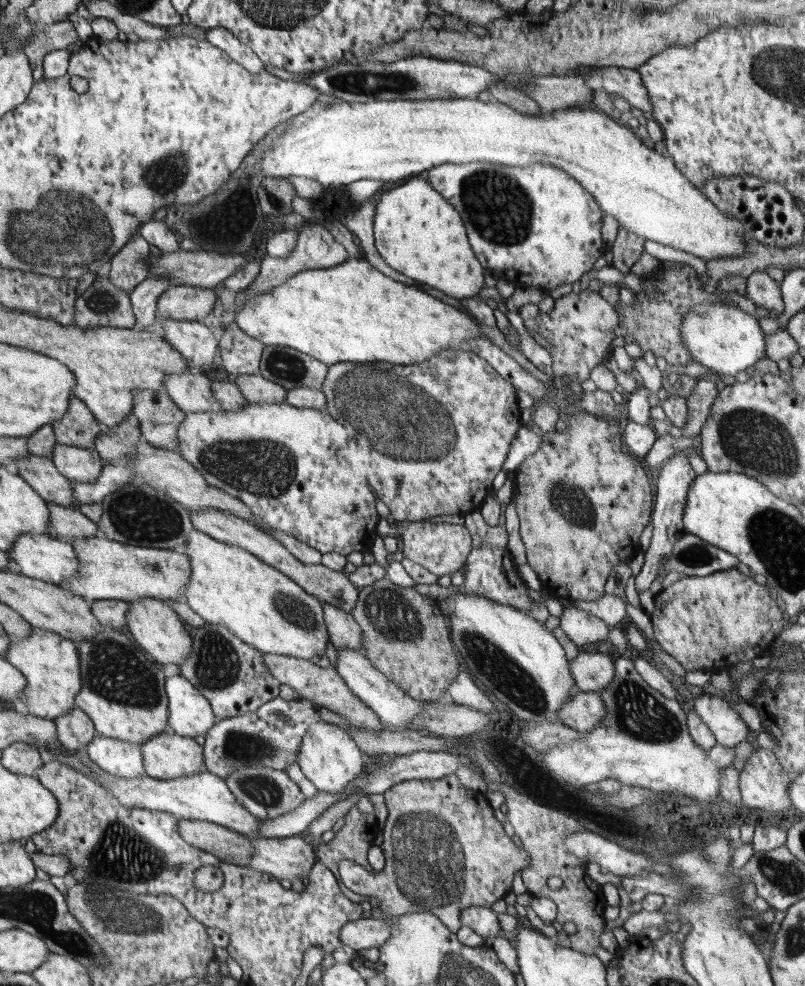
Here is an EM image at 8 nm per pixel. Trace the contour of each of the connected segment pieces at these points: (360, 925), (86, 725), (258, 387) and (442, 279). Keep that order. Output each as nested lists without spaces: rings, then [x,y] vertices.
[[[369,916],[345,924],[343,930],[339,932],[339,940],[343,942],[343,948],[361,952],[369,948],[381,948],[383,942],[389,940],[389,934],[391,934],[391,924],[387,924],[385,920],[373,920]]]
[[[73,708],[71,712],[53,718],[53,722],[55,732],[59,736],[59,744],[67,750],[85,750],[93,736],[97,736],[91,718],[81,708]]]
[[[259,374],[251,376],[235,376],[235,384],[241,390],[247,404],[267,402],[267,404],[283,404],[287,398],[287,390]]]
[[[413,176],[393,190],[379,192],[375,202],[373,238],[377,254],[387,266],[457,300],[467,300],[481,292],[485,268],[475,260],[473,248],[467,244],[461,218],[451,208],[451,202],[437,194],[427,180]]]

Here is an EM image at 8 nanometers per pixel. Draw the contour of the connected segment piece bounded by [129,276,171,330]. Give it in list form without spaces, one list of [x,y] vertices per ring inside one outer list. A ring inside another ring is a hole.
[[[153,276],[143,280],[141,284],[137,284],[131,292],[131,306],[133,306],[133,314],[135,314],[135,328],[145,328],[151,326],[159,314],[157,314],[157,300],[161,298],[161,294],[171,288],[171,280],[161,278],[161,276]]]

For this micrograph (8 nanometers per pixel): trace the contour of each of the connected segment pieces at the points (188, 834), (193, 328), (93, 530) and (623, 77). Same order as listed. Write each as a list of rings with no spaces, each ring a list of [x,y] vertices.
[[[179,818],[179,834],[187,844],[207,850],[209,854],[215,854],[219,860],[235,862],[241,868],[249,864],[255,852],[255,846],[249,842],[249,838],[229,828],[211,824],[207,820]]]
[[[161,318],[165,328],[165,340],[187,360],[193,370],[211,368],[215,354],[219,352],[219,340],[213,338],[211,328],[205,322],[179,322],[173,318]]]
[[[45,504],[45,508],[49,510],[49,524],[45,536],[67,544],[73,544],[73,540],[77,538],[99,536],[95,522],[87,520],[87,516],[83,516],[77,508],[63,508],[53,504]]]
[[[591,66],[591,68],[581,68],[579,74],[601,76],[603,90],[607,94],[625,98],[625,102],[631,108],[639,108],[645,116],[651,114],[653,102],[649,100],[649,92],[643,86],[641,74],[637,70],[629,70],[629,68],[621,68],[621,66],[599,66],[599,68]]]

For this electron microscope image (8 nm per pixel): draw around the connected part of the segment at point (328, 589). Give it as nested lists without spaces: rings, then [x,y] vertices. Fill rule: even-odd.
[[[205,510],[205,512],[189,512],[189,522],[191,526],[195,528],[195,532],[201,532],[221,544],[229,544],[229,546],[237,546],[237,548],[243,548],[247,550],[249,554],[257,556],[261,562],[269,564],[271,568],[279,570],[281,574],[285,574],[287,578],[291,578],[297,586],[303,588],[305,594],[317,598],[319,604],[327,604],[327,606],[333,606],[341,612],[347,612],[351,614],[353,608],[355,608],[355,602],[357,602],[357,588],[347,580],[347,576],[343,572],[335,572],[327,566],[323,566],[321,562],[319,564],[303,564],[301,560],[297,560],[287,548],[283,548],[279,542],[275,542],[269,534],[265,534],[263,530],[259,530],[257,526],[253,526],[251,522],[245,522],[241,520],[239,516],[233,516],[233,514],[227,514],[227,512],[215,512],[215,510]]]

